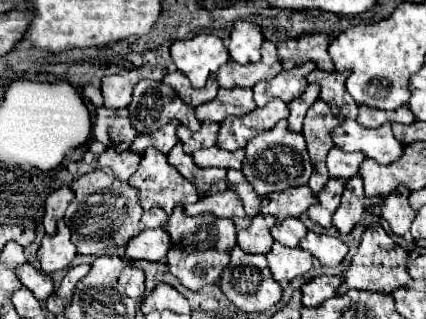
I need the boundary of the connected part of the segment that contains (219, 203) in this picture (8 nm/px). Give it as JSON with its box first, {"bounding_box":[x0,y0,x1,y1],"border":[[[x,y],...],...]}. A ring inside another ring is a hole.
{"bounding_box":[185,189,251,229],"border":[[[229,189],[223,191],[223,193],[217,193],[217,195],[203,197],[203,199],[199,199],[199,203],[187,205],[185,213],[189,217],[203,215],[203,213],[211,213],[215,217],[227,217],[227,219],[233,219],[233,221],[241,221],[241,229],[247,229],[251,225],[251,219],[245,215],[241,201]]]}

